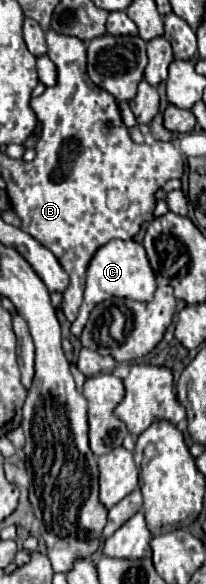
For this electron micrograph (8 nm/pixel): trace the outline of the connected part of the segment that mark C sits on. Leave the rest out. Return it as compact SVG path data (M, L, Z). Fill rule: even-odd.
M111 240L105 246L101 246L87 268L87 288L85 288L85 298L81 304L81 312L77 316L77 320L71 324L71 334L73 336L81 336L83 326L91 314L91 310L107 298L129 298L129 300L139 300L139 302L149 302L153 300L153 292L155 292L157 284L155 284L155 274L149 266L145 248L135 242L123 242L123 240Z

